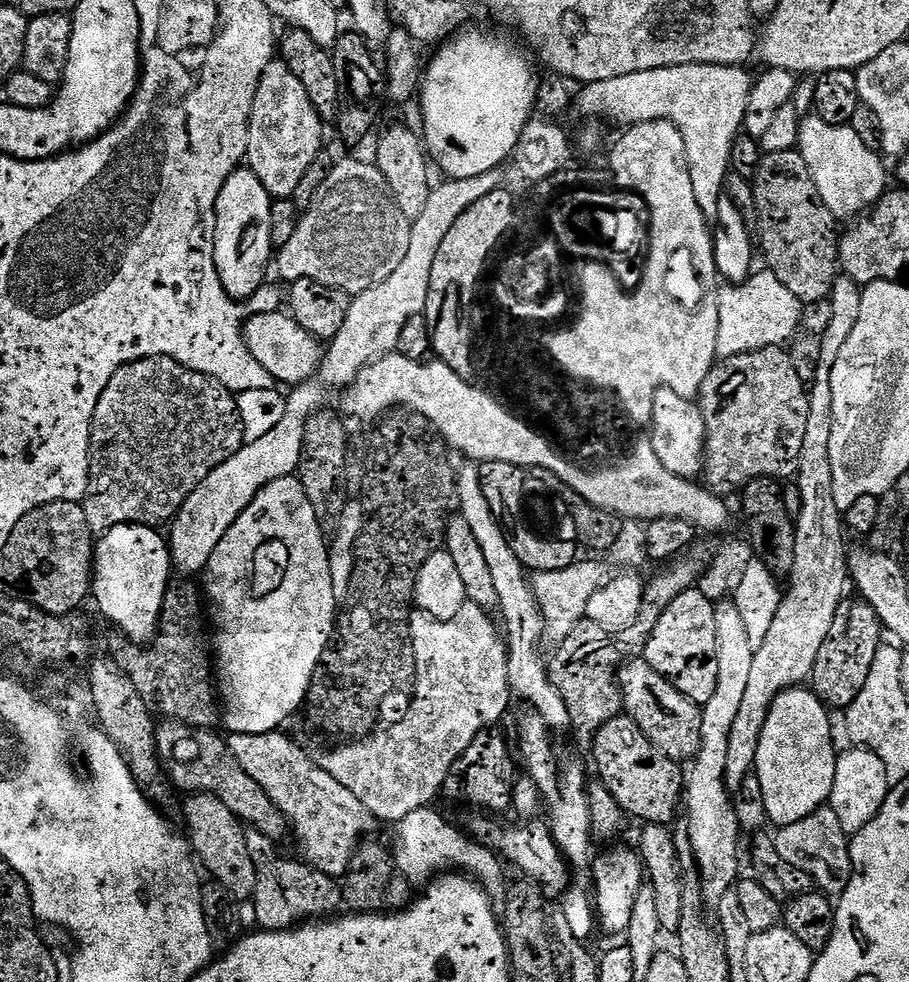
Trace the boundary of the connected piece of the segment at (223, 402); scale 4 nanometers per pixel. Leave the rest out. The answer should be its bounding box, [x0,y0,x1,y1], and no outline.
[82,356,246,534]

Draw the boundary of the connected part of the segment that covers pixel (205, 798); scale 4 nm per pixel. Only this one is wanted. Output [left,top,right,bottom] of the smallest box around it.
[184,792,256,897]

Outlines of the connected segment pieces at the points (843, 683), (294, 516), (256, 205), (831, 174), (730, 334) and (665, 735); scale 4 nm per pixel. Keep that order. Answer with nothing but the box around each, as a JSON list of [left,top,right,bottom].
[[810,598,882,710],[203,476,338,734],[214,166,274,302],[798,115,890,218],[717,271,801,357],[618,658,702,762]]

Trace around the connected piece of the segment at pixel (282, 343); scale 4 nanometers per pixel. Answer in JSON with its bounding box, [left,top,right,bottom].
[242,311,322,386]

